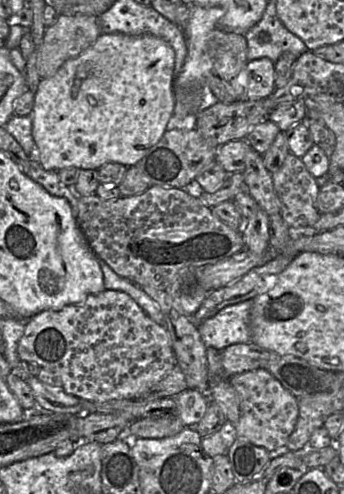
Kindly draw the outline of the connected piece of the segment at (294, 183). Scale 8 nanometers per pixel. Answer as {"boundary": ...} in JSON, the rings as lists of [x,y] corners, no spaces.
{"boundary":[[[289,153],[281,168],[272,173],[274,189],[281,201],[281,215],[283,220],[291,228],[294,234],[315,235],[312,227],[321,217],[316,207],[316,201],[319,194],[319,187],[301,158]]]}

